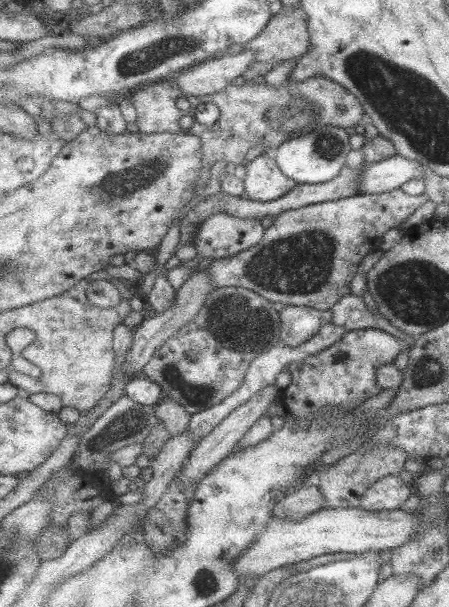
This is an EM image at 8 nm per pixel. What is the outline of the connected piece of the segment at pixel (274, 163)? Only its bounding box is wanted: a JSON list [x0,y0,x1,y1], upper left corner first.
[246,155,298,201]

